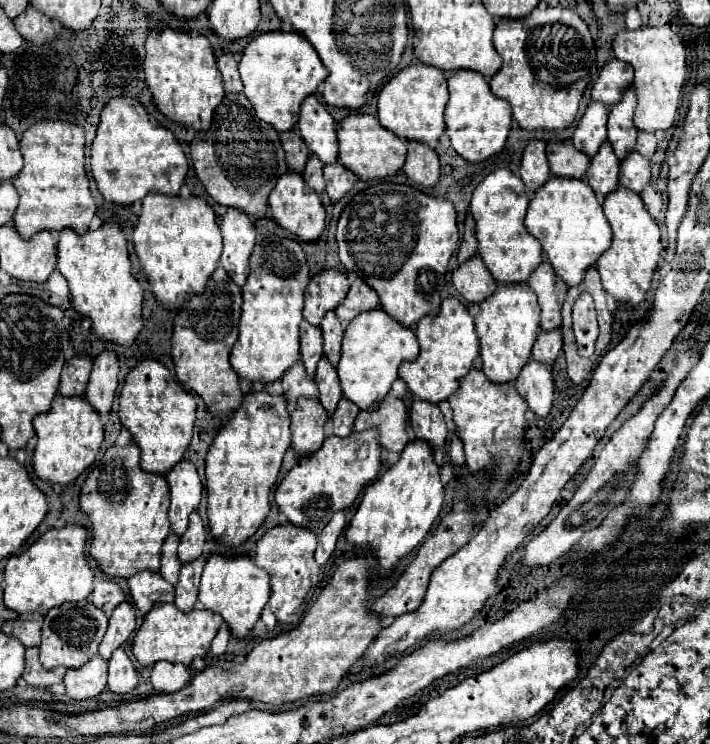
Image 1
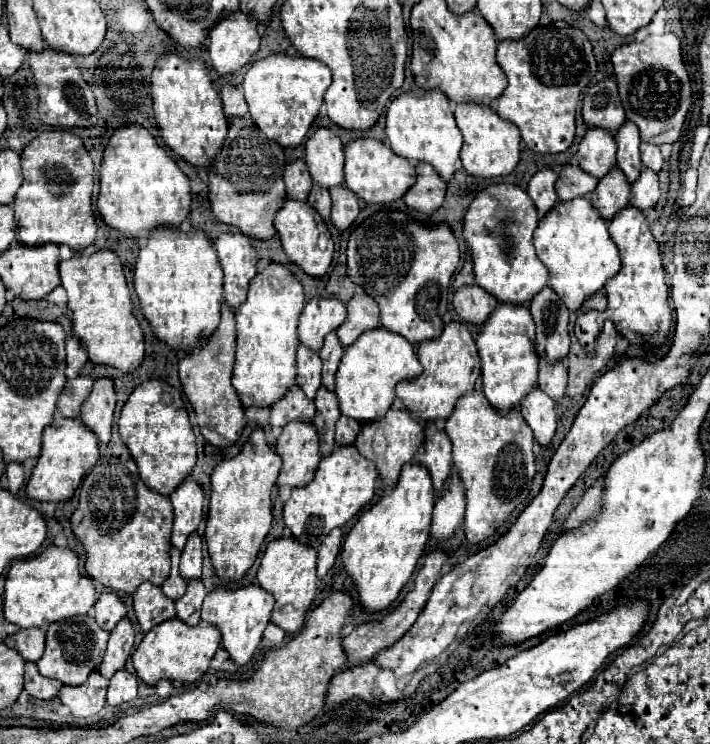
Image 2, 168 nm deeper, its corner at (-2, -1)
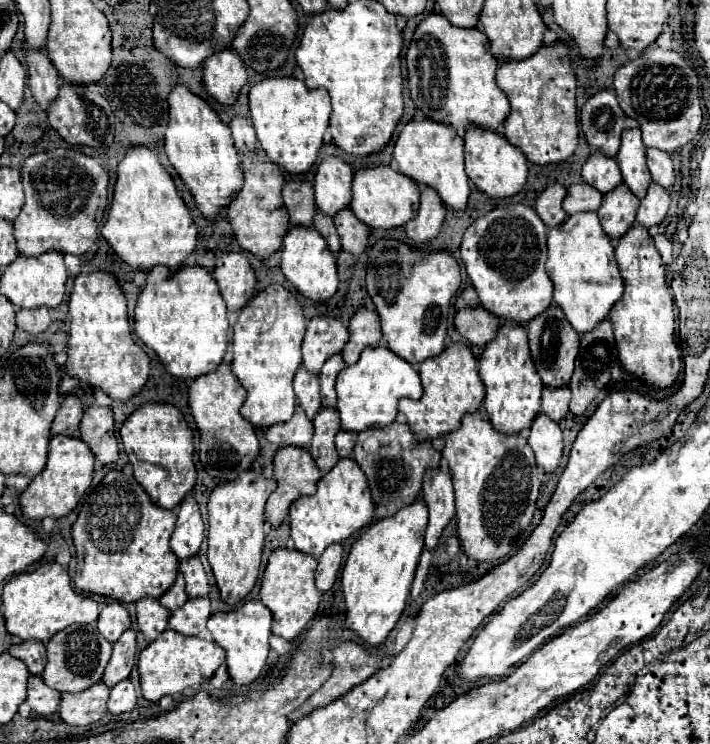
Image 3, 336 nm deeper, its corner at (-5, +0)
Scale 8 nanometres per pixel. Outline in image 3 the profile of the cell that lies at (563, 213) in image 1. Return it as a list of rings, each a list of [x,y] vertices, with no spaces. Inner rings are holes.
[[[579,213],[559,229],[551,229],[547,255],[547,275],[555,287],[553,301],[563,309],[569,325],[583,335],[605,321],[611,307],[623,295],[623,279],[613,257],[613,243],[603,233],[597,213]]]

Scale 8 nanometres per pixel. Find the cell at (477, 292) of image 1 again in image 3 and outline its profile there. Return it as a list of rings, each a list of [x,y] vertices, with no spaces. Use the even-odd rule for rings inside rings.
[[[483,307],[475,309],[461,309],[455,315],[455,329],[475,347],[483,349],[487,343],[491,343],[497,337],[497,331],[501,327],[501,321],[497,317],[491,317]]]

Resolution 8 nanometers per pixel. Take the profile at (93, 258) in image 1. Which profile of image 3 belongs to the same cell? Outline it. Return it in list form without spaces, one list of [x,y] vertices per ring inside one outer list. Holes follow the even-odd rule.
[[[109,273],[77,275],[69,295],[69,315],[71,331],[65,373],[87,387],[101,389],[115,401],[129,401],[137,395],[147,383],[151,361],[133,341],[127,317],[127,299],[115,277]]]

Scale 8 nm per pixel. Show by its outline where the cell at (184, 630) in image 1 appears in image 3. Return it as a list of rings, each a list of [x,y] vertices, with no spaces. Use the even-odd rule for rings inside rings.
[[[165,629],[153,643],[149,643],[137,661],[141,691],[147,701],[157,703],[165,695],[183,693],[187,687],[201,685],[215,675],[215,671],[225,663],[225,653],[213,641],[201,637],[183,637],[171,629]]]

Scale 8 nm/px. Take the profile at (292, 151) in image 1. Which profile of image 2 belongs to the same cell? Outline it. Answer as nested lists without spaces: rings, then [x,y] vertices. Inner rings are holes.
[[[298,158],[286,166],[284,182],[286,182],[288,198],[300,198],[300,200],[308,198],[308,192],[312,188],[312,176],[308,174],[308,166],[302,158]]]

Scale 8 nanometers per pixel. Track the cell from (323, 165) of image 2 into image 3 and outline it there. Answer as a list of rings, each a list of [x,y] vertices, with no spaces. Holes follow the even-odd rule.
[[[325,157],[315,175],[315,205],[321,213],[335,217],[351,203],[353,169],[339,157]]]

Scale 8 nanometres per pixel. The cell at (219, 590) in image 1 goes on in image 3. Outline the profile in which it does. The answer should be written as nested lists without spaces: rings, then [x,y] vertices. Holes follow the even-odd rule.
[[[247,601],[239,609],[231,613],[217,613],[207,621],[211,639],[227,653],[227,671],[235,685],[249,685],[261,675],[269,653],[271,619],[271,611],[267,611],[261,601]]]

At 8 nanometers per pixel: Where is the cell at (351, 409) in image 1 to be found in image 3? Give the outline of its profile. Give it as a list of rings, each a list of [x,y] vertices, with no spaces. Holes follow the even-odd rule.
[[[339,431],[337,437],[335,437],[335,445],[337,445],[337,453],[339,457],[351,457],[353,453],[353,447],[355,447],[355,441],[357,441],[357,435],[355,433],[343,433]]]

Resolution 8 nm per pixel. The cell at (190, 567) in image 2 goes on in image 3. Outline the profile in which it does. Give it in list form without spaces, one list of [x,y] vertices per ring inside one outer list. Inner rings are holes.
[[[197,555],[187,559],[187,561],[181,561],[179,571],[185,577],[189,597],[207,597],[207,593],[209,593],[207,575],[205,575],[205,569],[203,569],[203,565],[201,565]]]

